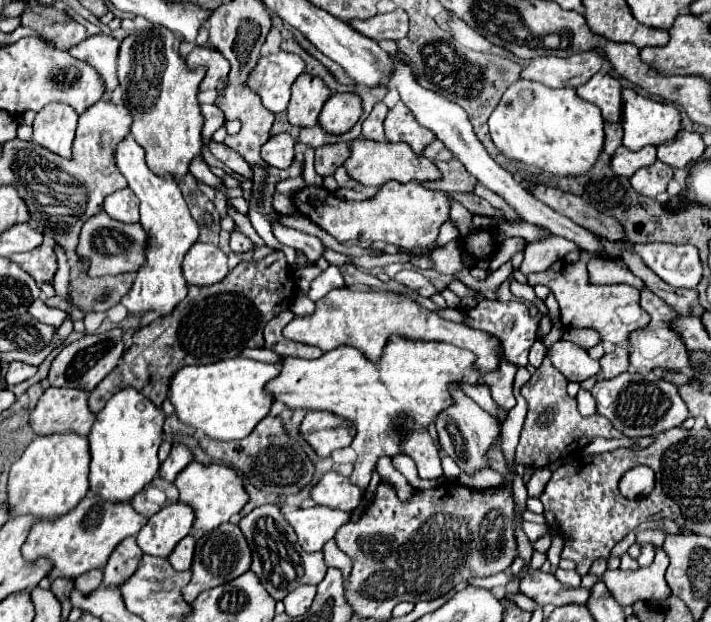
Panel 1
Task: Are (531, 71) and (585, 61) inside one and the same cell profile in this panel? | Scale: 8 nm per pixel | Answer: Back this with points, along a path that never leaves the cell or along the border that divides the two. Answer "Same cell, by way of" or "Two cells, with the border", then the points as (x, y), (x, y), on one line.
Same cell, by way of (559, 66)

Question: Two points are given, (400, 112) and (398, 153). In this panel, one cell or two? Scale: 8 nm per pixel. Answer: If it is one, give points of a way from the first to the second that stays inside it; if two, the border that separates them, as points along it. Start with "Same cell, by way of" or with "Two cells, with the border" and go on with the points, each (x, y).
Two cells, with the border (385, 141), (392, 143), (405, 142), (406, 145), (409, 145), (411, 147), (411, 150), (415, 151), (415, 154), (422, 155)

